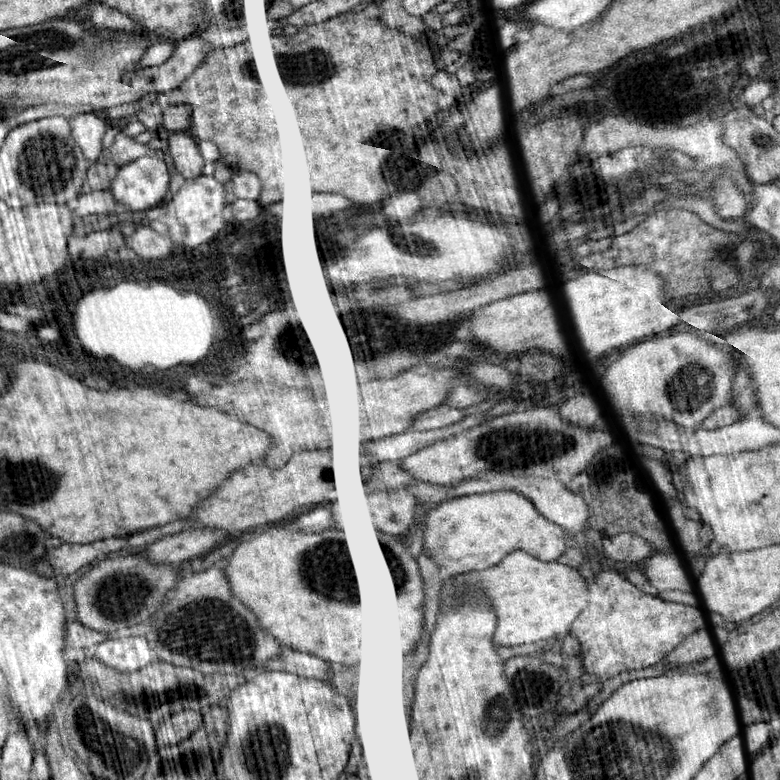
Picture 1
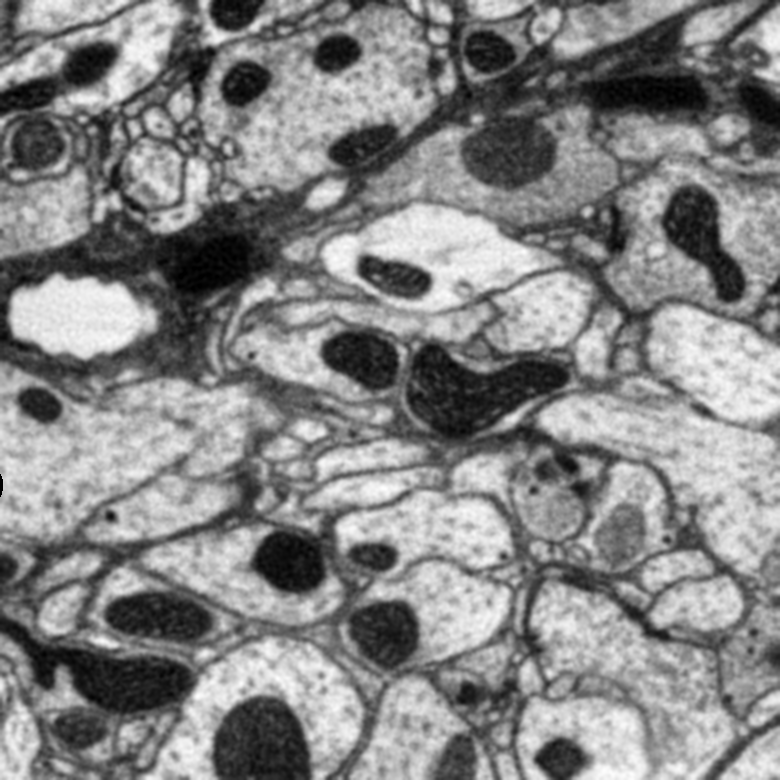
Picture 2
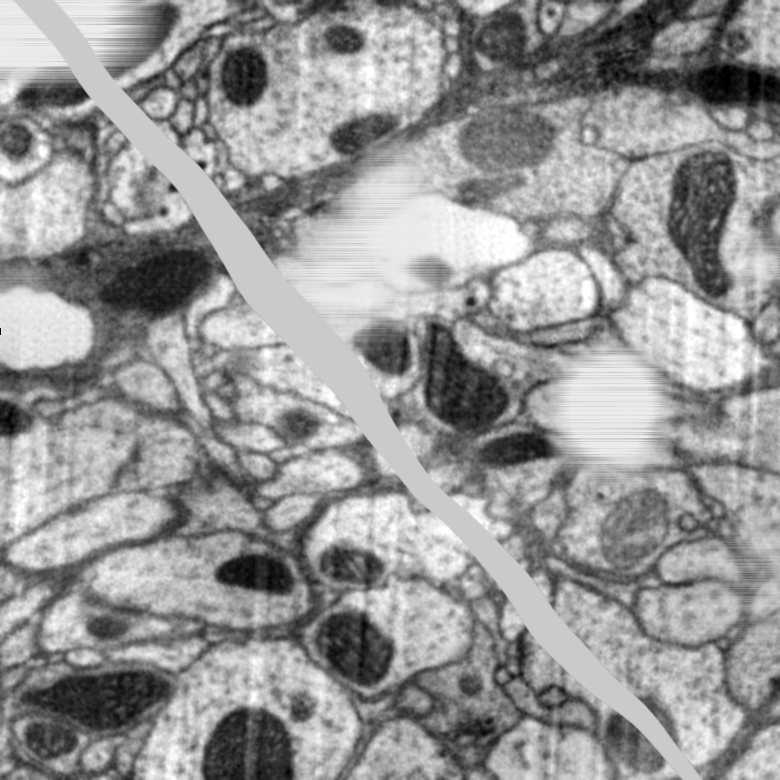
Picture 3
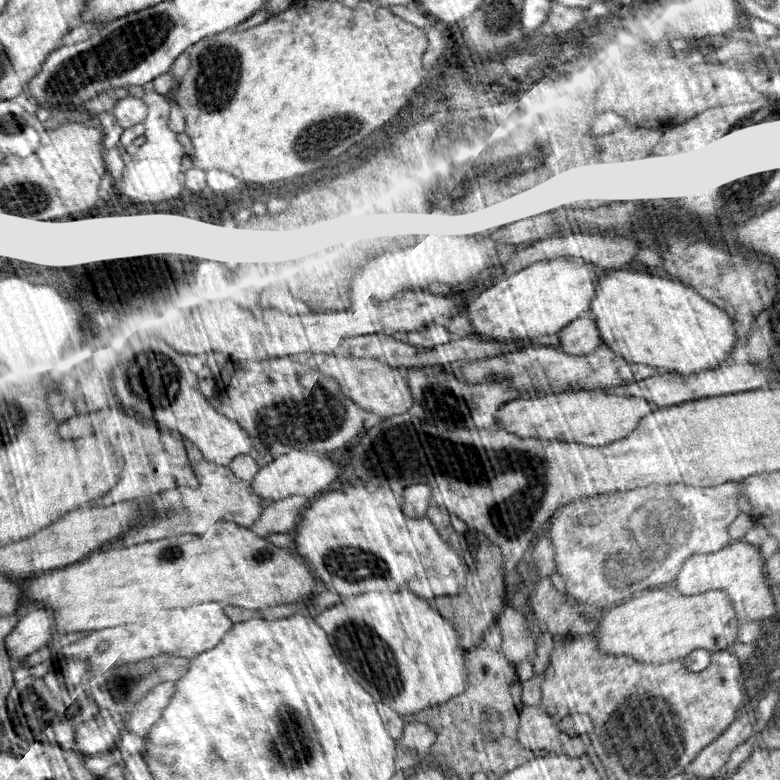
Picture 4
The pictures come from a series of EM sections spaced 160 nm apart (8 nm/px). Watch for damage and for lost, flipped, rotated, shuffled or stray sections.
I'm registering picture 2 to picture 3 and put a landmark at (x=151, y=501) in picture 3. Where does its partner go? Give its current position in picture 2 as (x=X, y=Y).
(x=163, y=490)

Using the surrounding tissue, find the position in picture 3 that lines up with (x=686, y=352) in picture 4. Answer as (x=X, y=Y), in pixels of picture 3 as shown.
(x=675, y=353)

